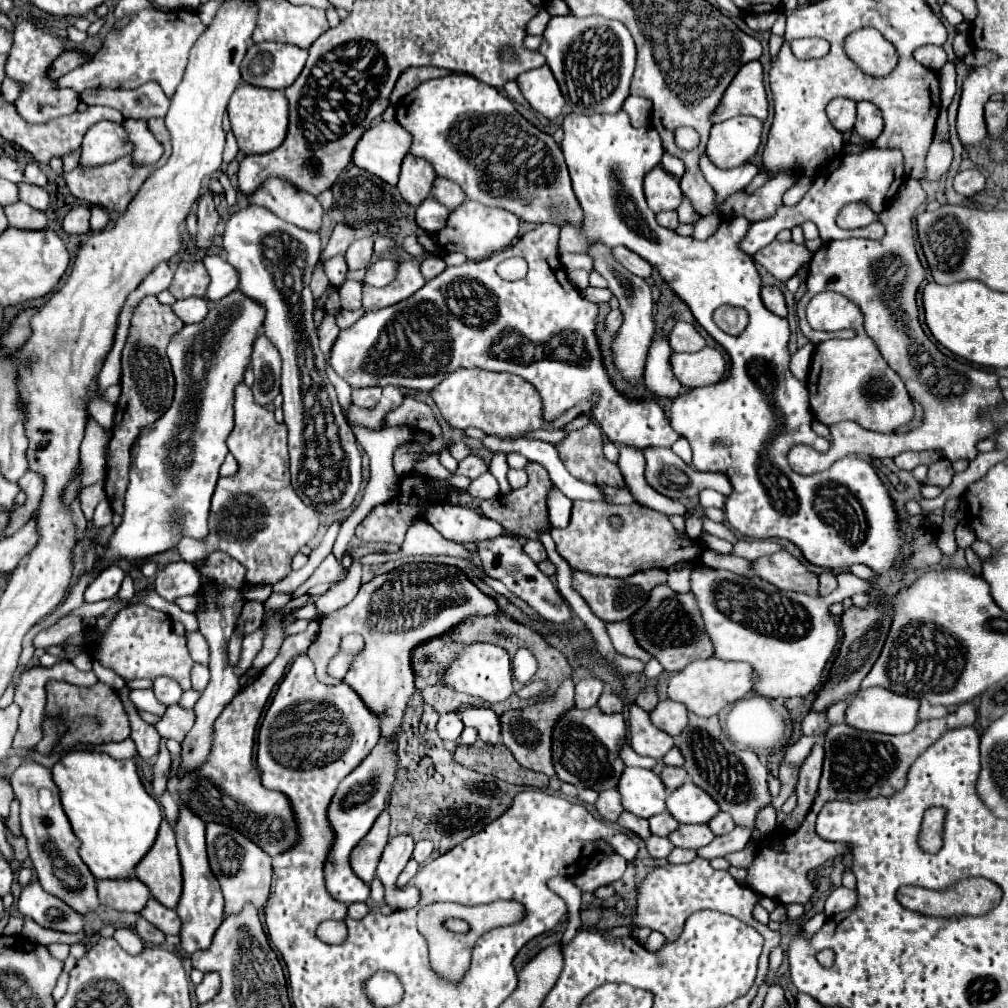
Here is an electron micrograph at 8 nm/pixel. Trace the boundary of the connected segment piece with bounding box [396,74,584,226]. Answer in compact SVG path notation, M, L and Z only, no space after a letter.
M450 74L444 78L428 80L398 102L396 120L414 138L410 152L418 158L428 160L438 176L450 178L460 184L470 200L484 206L504 208L518 218L534 224L554 222L558 226L582 226L582 208L572 192L560 146L550 134L544 134L524 116L520 116L512 100L502 96L496 88L486 86L470 74Z

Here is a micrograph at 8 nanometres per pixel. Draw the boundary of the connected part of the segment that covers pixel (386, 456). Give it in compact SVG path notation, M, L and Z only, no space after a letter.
M406 425L401 426L390 426L390 428L384 428L384 430L366 430L366 428L360 428L360 426L354 426L352 428L354 430L354 434L356 434L356 440L358 440L358 444L364 448L364 452L368 454L368 458L370 458L370 482L368 482L368 486L366 486L366 490L364 490L364 498L362 498L362 502L356 506L356 510L352 512L352 516L342 524L342 528L340 528L340 534L338 534L338 540L336 540L336 544L334 544L334 556L340 560L342 558L342 554L346 552L346 548L348 548L348 544L352 542L352 538L354 538L354 528L356 528L356 524L374 508L374 506L378 506L378 504L384 504L384 502L388 502L388 500L392 500L392 496L396 494L396 486L398 486L398 476L396 476L396 472L394 472L394 466L392 466L392 458L394 458L394 450L398 448L398 446L402 446L402 444L406 444L406 442L412 442L412 438L414 438L414 434L411 428Z

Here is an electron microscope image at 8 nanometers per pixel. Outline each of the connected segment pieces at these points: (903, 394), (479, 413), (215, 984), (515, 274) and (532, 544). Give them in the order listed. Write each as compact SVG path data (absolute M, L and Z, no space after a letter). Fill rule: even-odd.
M858 332L852 340L826 340L818 344L806 386L814 416L828 426L852 420L866 430L890 434L914 418L914 404L902 378L886 364L876 344L864 332ZM874 378L880 378L882 384L870 384Z
M480 368L454 370L430 392L430 396L434 398L440 414L450 426L464 426L464 428L472 426L486 432L488 436L500 436L500 438L520 438L538 428L560 430L576 416L588 414L592 408L590 400L586 402L582 400L574 408L570 408L566 414L562 414L562 418L548 424L542 420L542 402L530 382L526 382L524 378L516 374L488 372Z
M210 972L210 974L204 974L204 980L202 984L196 986L196 1000L198 1004L204 1004L208 1000L212 1000L220 990L220 976L216 972Z
M510 258L510 260L504 260L498 264L498 274L506 280L518 280L518 278L524 278L524 262L520 262L520 258Z
M526 540L524 550L526 550L526 554L528 554L534 562L540 562L540 560L546 560L546 558L548 558L544 546L542 546L538 540Z

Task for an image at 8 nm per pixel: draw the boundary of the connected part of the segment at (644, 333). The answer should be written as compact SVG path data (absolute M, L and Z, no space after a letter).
M594 242L588 246L586 254L594 260L594 272L602 274L608 280L608 288L612 290L612 294L618 298L620 302L620 310L624 314L624 324L618 332L618 338L612 344L614 350L614 364L618 366L618 370L624 374L624 378L634 384L642 378L644 374L644 364L646 364L646 354L650 348L650 342L654 338L654 322L652 322L652 294L650 294L650 286L646 284L646 280L642 280L640 276L634 276L632 272L628 272L620 262L614 260L612 256L612 248Z

